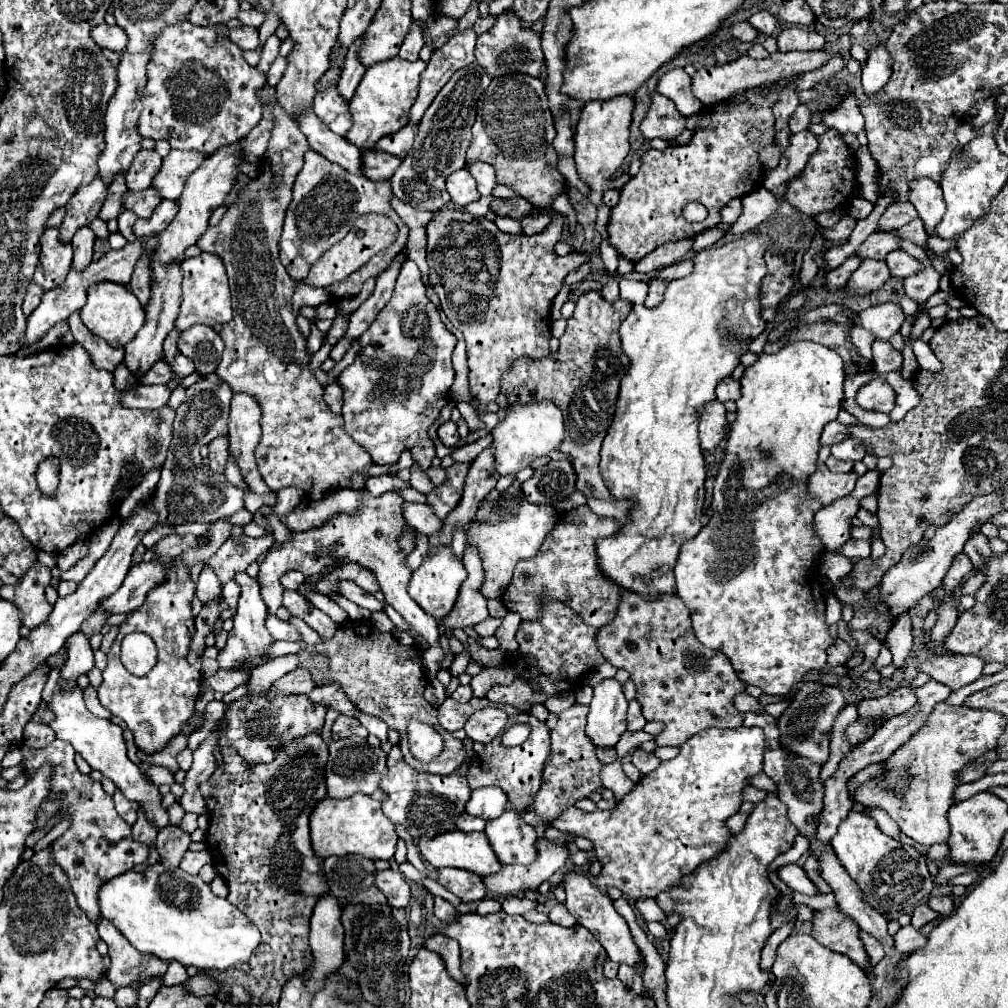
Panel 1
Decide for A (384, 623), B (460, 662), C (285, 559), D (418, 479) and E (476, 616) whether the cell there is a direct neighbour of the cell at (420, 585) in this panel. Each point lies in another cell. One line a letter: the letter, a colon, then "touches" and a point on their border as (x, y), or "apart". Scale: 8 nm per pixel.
A: apart
B: apart
C: touches (417, 602)
D: apart
E: touches (459, 590)

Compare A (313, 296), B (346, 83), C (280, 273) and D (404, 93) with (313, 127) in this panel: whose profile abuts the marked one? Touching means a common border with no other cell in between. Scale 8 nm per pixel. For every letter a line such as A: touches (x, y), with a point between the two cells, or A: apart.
A: touches (334, 162)
B: apart
C: touches (302, 132)
D: touches (353, 144)

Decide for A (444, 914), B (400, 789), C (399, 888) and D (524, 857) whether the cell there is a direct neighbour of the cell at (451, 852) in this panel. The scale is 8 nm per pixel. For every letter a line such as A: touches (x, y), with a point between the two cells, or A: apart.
A: apart
B: touches (437, 834)
C: apart
D: touches (492, 849)

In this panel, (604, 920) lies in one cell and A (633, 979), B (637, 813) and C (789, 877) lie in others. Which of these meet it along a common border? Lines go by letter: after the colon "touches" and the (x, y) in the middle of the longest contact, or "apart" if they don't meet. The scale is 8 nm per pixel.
A: touches (631, 966)
B: touches (598, 887)
C: apart

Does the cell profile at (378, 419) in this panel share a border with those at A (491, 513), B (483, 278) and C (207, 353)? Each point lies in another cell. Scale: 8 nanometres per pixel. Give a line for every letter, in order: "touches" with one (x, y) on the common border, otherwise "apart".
A: apart
B: touches (445, 321)
C: apart

